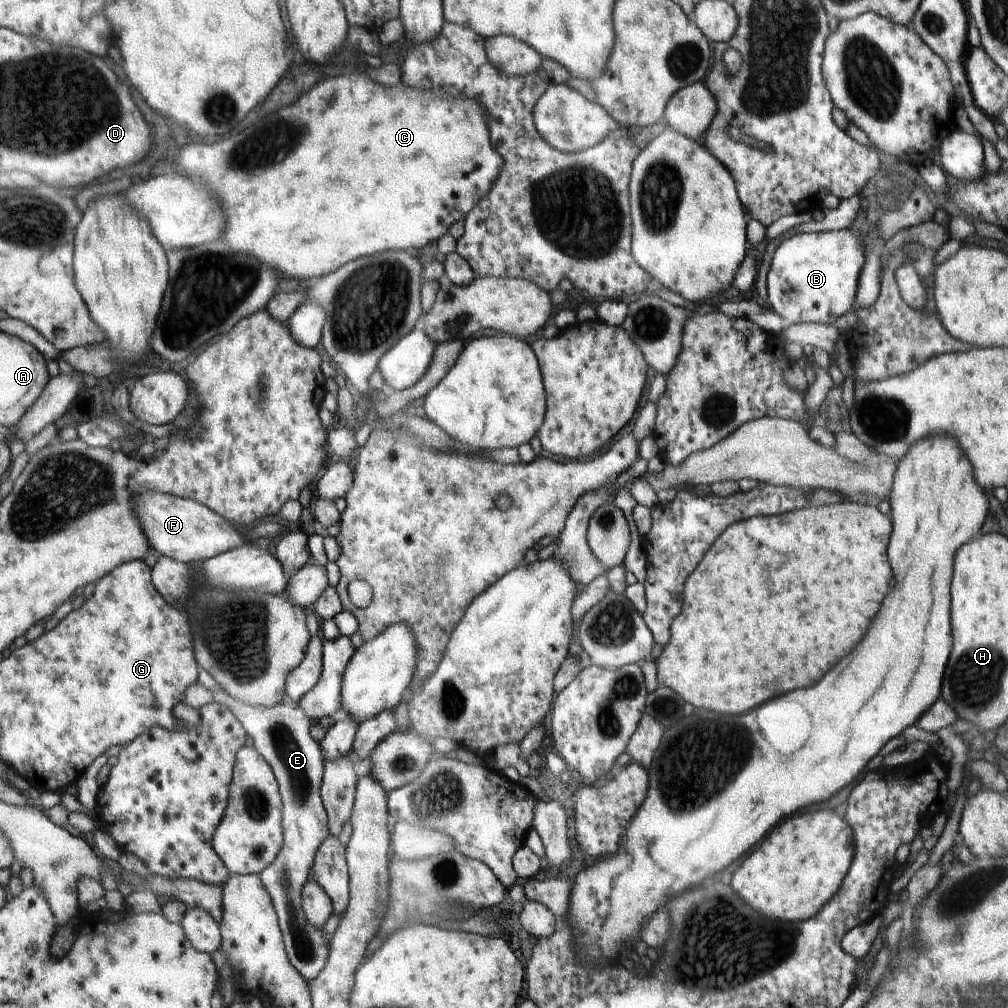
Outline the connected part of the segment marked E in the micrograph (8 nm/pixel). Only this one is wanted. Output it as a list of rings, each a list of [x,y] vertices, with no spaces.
[[[204,669],[200,670],[198,683],[210,690],[213,700],[225,704],[241,721],[247,734],[252,736],[253,747],[274,766],[273,773],[278,774],[282,782],[282,796],[286,798],[286,850],[278,855],[278,862],[264,870],[260,875],[265,889],[273,899],[273,906],[280,920],[281,933],[285,950],[290,950],[290,962],[302,970],[304,978],[314,980],[328,964],[331,938],[322,927],[316,928],[305,917],[304,900],[301,894],[310,881],[316,854],[321,844],[328,838],[329,820],[324,828],[324,812],[320,800],[320,782],[322,780],[321,746],[310,736],[310,717],[287,696],[276,706],[255,707],[233,699],[217,680]]]

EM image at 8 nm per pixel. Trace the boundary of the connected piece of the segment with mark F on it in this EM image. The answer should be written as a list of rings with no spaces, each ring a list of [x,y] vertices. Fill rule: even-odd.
[[[145,491],[135,499],[135,509],[150,546],[179,563],[196,563],[217,557],[246,542],[223,516],[218,516],[216,511],[192,499],[184,500],[160,491]]]

